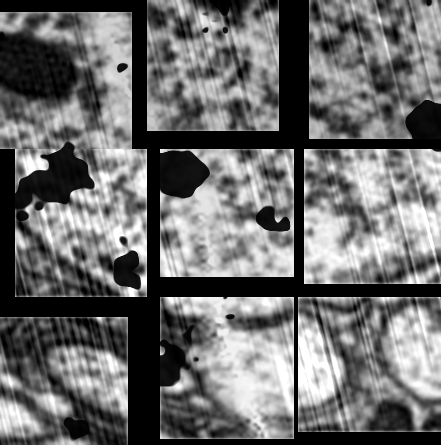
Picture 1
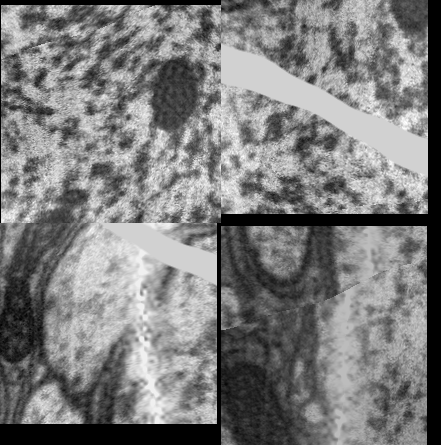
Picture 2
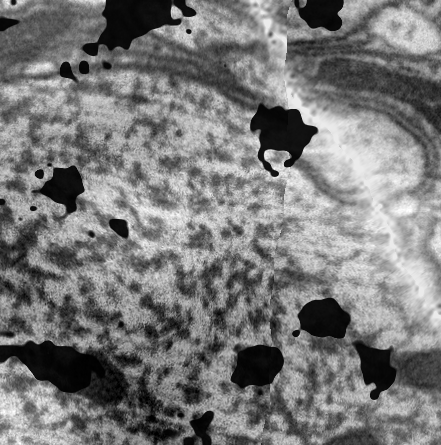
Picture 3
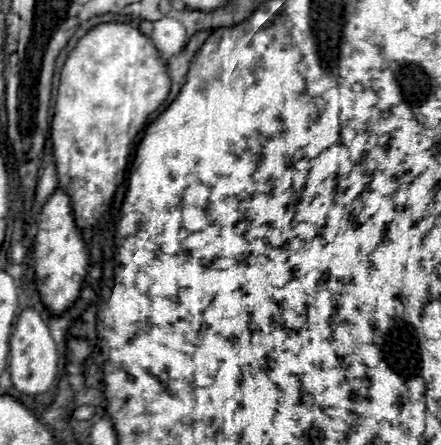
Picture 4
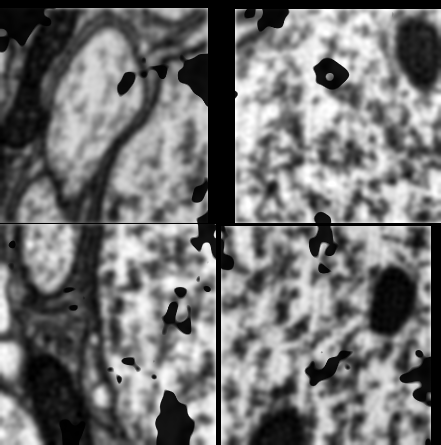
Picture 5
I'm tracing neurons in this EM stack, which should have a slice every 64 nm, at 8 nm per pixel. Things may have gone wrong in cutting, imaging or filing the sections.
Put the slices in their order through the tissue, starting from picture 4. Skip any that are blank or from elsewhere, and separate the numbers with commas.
4, 3, 1, 5, 2

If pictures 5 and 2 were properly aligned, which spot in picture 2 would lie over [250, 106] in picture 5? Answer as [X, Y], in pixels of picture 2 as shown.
[237, 107]

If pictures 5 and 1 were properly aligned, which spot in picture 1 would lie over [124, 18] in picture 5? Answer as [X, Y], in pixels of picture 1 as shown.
[371, 376]

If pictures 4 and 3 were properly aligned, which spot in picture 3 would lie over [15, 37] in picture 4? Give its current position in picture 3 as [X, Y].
[409, 67]

